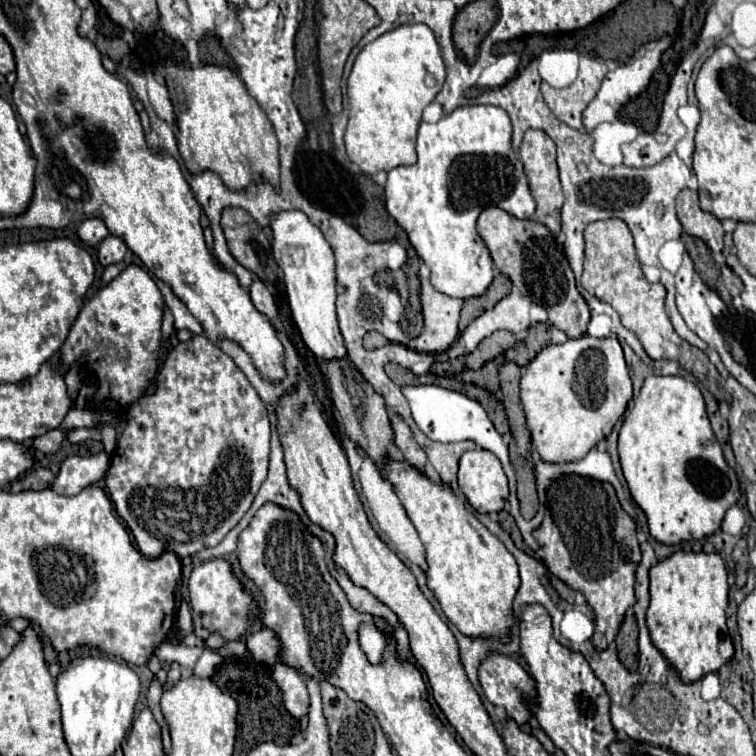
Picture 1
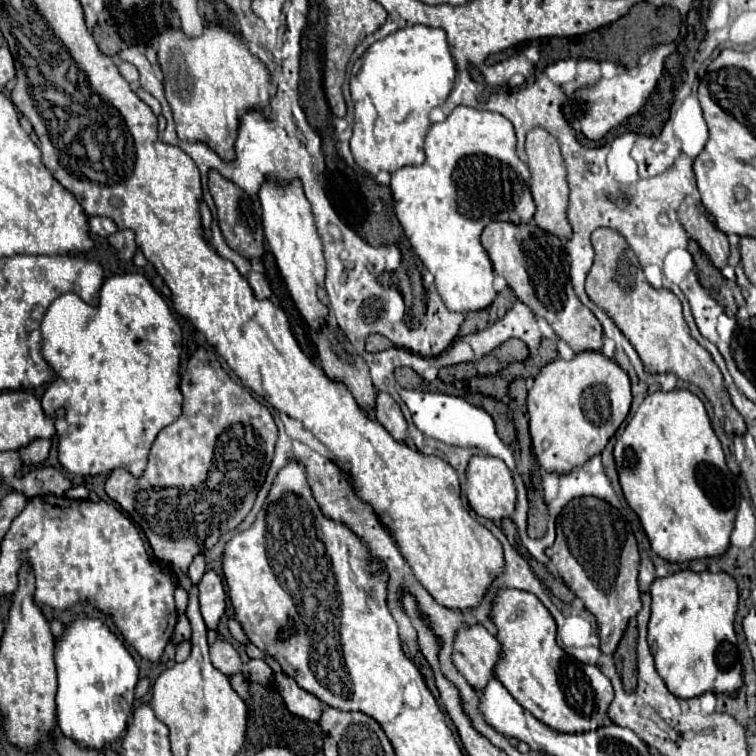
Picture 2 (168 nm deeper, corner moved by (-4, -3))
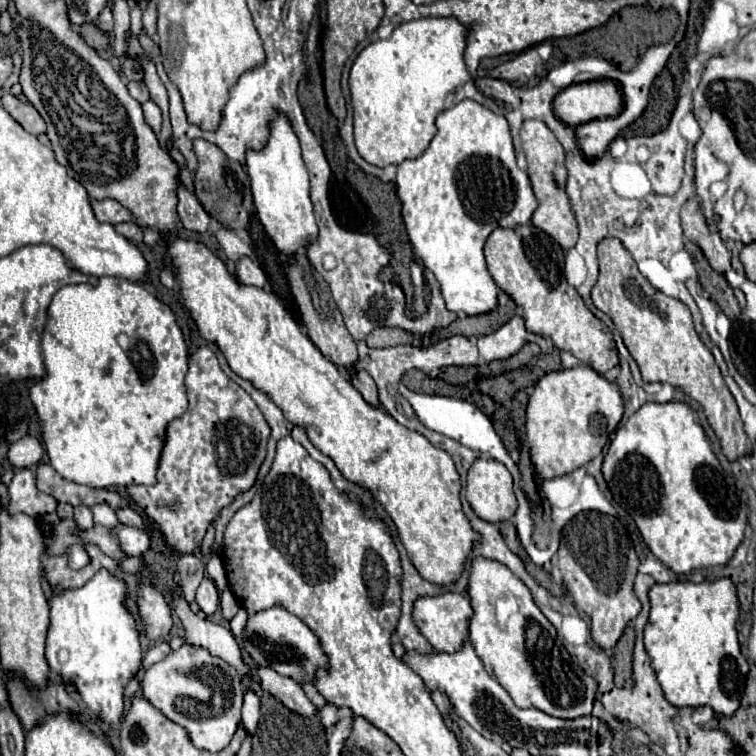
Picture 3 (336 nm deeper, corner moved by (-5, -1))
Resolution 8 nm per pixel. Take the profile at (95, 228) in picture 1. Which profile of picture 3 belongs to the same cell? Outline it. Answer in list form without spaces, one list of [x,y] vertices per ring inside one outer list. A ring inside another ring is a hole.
[[[94,200],[92,210],[100,222],[108,222],[112,226],[132,220],[132,214],[122,204],[118,204],[116,200],[100,200],[100,202]]]

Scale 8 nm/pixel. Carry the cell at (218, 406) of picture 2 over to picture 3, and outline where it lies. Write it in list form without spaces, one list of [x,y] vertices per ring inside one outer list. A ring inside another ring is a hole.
[[[200,346],[188,362],[190,368],[186,374],[186,392],[190,406],[182,418],[172,420],[166,428],[156,484],[126,486],[128,496],[158,526],[166,544],[178,554],[194,554],[200,548],[208,526],[220,516],[220,512],[230,506],[238,494],[248,492],[254,486],[260,464],[266,458],[266,444],[270,438],[270,426],[258,404],[222,372],[216,354],[208,346]]]

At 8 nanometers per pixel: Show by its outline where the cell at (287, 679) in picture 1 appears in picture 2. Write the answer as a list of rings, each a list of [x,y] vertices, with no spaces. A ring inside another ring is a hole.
[[[275,674],[275,686],[281,692],[287,708],[291,714],[299,718],[307,718],[311,722],[317,722],[323,712],[323,704],[309,692],[305,692],[297,682],[285,674]]]

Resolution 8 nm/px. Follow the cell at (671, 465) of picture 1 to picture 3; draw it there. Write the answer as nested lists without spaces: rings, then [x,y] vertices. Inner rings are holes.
[[[646,402],[640,406],[626,424],[618,426],[604,458],[602,472],[614,500],[634,518],[652,554],[676,574],[686,574],[702,566],[726,564],[744,538],[748,508],[738,500],[732,486],[728,486],[726,472],[722,470],[704,428],[696,422],[692,408],[684,402]]]

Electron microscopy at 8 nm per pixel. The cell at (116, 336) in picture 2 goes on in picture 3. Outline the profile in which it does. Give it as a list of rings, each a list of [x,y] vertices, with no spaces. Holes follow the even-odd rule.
[[[102,276],[98,280],[98,286],[90,284],[74,284],[74,286],[64,286],[58,290],[50,302],[48,308],[48,320],[42,332],[40,340],[42,348],[42,358],[44,358],[44,368],[46,368],[46,378],[36,382],[30,388],[30,400],[36,408],[36,414],[42,424],[42,436],[44,436],[44,448],[50,456],[52,468],[66,480],[72,480],[76,484],[86,484],[92,488],[108,488],[108,486],[130,486],[130,484],[154,484],[156,482],[156,468],[158,468],[158,458],[160,458],[160,448],[164,444],[164,432],[166,424],[174,418],[180,418],[188,410],[188,396],[186,396],[186,386],[184,378],[188,372],[188,348],[182,336],[182,330],[176,322],[174,312],[170,310],[168,304],[158,300],[154,294],[150,294],[142,284],[130,282],[124,278],[116,276]]]

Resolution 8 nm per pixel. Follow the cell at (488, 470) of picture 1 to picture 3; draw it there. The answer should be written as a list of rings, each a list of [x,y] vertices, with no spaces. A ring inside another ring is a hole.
[[[478,458],[468,470],[466,498],[472,510],[486,522],[510,520],[518,508],[512,474],[492,458]]]

